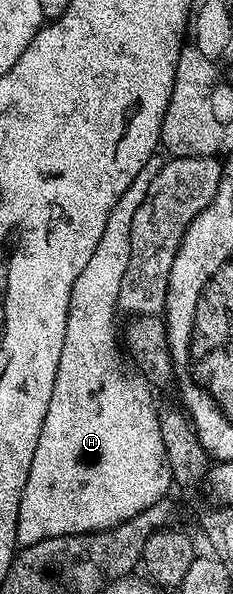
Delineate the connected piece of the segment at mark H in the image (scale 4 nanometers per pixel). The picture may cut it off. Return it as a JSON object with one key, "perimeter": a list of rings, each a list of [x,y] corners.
{"perimeter":[[[159,154],[152,155],[150,161],[146,161],[146,165],[142,165],[142,173],[138,173],[138,177],[134,177],[134,181],[130,181],[130,189],[126,189],[126,193],[122,193],[122,197],[118,197],[114,209],[110,209],[110,217],[106,217],[106,229],[102,229],[102,237],[98,240],[94,254],[90,256],[90,261],[86,261],[82,273],[78,273],[78,277],[74,281],[74,289],[70,289],[70,305],[66,317],[66,341],[62,345],[62,357],[58,357],[58,373],[54,377],[54,393],[50,393],[50,409],[46,409],[46,421],[42,421],[42,433],[38,437],[38,445],[34,449],[34,461],[30,465],[30,473],[26,477],[26,485],[18,509],[16,542],[20,547],[29,547],[38,541],[46,541],[50,537],[59,535],[85,535],[91,531],[111,531],[119,523],[130,521],[150,505],[165,498],[169,494],[168,486],[173,486],[172,470],[168,464],[166,449],[162,445],[160,417],[157,408],[155,406],[152,408],[152,403],[148,400],[149,388],[139,378],[136,380],[124,375],[123,369],[120,368],[120,355],[116,352],[118,339],[117,336],[115,339],[112,329],[112,314],[117,314],[118,311],[116,302],[118,293],[122,289],[122,277],[126,277],[126,265],[130,265],[130,221],[134,221],[134,213],[138,213],[138,205],[142,205],[142,201],[146,201],[146,193],[154,181],[154,177],[158,177],[158,173],[164,168],[165,160],[160,158]]]}

